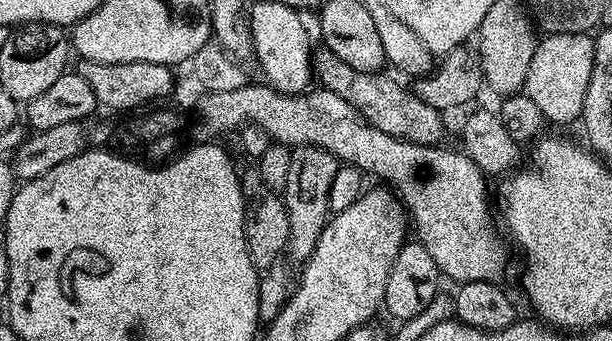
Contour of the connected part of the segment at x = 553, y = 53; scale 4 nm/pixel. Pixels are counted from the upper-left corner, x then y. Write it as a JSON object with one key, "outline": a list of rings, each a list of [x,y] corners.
{"outline":[[[555,33],[546,34],[535,49],[535,55],[528,66],[523,93],[535,101],[542,120],[553,123],[577,123],[587,101],[587,85],[591,85],[593,72],[592,34]]]}

